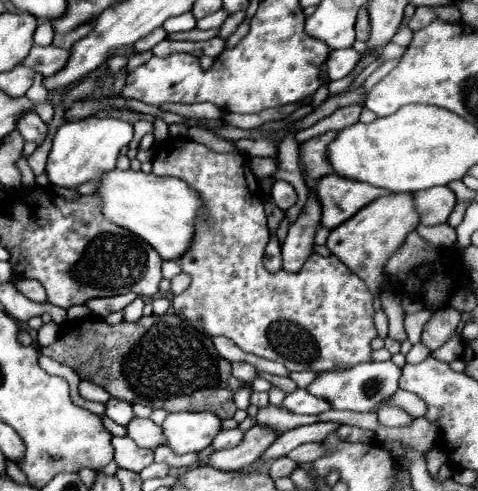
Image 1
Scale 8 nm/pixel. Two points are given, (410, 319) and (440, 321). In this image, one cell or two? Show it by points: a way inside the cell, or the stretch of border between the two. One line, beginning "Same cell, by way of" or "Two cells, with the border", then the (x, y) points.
Two cells, with the border (421, 342), (423, 328), (426, 326), (426, 323), (429, 321), (429, 318), (432, 316), (432, 312)

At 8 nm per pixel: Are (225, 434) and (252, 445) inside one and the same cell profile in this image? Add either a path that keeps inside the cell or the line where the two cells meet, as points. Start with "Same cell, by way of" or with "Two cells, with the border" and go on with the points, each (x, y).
Two cells, with the border (215, 450), (224, 450), (236, 447), (236, 445), (240, 445), (240, 443), (244, 440), (245, 433)

